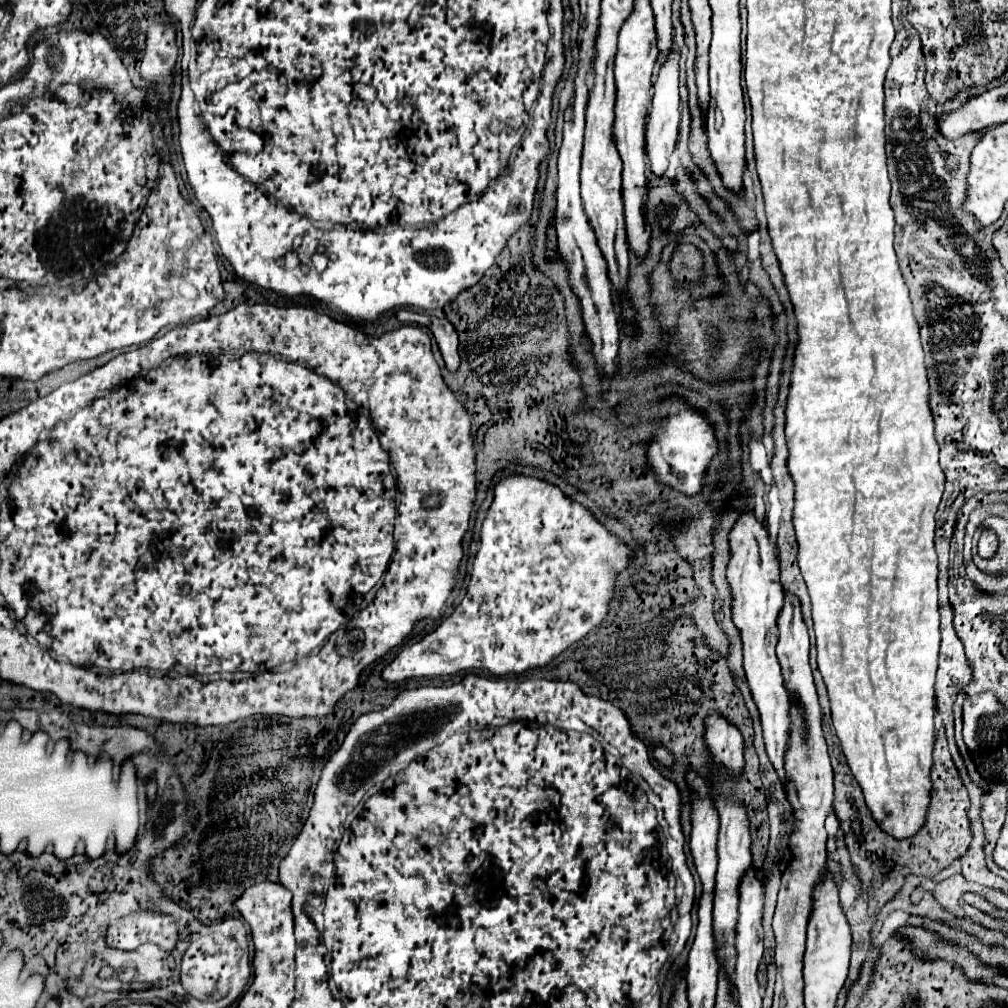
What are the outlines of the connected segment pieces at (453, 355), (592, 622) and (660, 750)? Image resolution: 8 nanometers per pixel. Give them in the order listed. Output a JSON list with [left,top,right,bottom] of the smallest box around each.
[[429,318,459,370],[383,476,633,682],[653,746,673,768]]

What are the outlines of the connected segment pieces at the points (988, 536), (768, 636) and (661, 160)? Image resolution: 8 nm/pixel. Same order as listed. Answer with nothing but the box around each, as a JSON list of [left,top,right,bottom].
[[979,528,999,558],[727,510,791,790],[645,50,679,176]]

